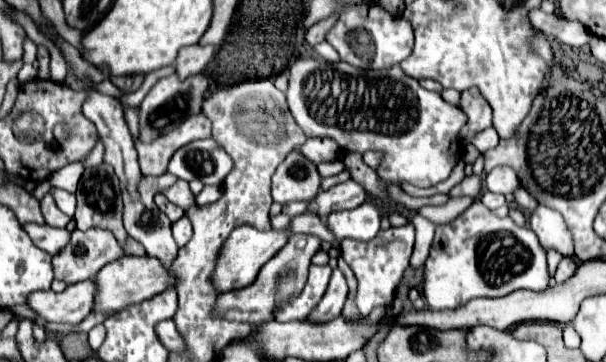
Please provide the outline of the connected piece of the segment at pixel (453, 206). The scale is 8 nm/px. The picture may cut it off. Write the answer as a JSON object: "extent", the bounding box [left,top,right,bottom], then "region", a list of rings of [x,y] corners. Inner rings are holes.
{"extent":[419,197,473,225],"region":[[[459,197],[459,199],[449,199],[441,207],[421,207],[419,213],[423,217],[427,217],[433,225],[445,225],[445,223],[451,223],[453,219],[457,219],[471,203],[473,203],[471,197]]]}

